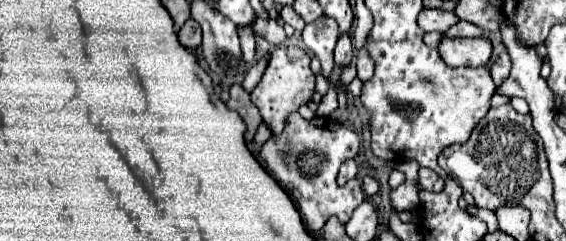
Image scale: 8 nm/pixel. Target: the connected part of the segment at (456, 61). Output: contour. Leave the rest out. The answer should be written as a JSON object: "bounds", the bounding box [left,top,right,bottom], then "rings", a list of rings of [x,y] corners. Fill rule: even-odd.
{"bounds":[439,37,493,67],"rings":[[[443,37],[439,45],[441,57],[449,67],[483,67],[491,59],[493,45],[487,37]]]}

